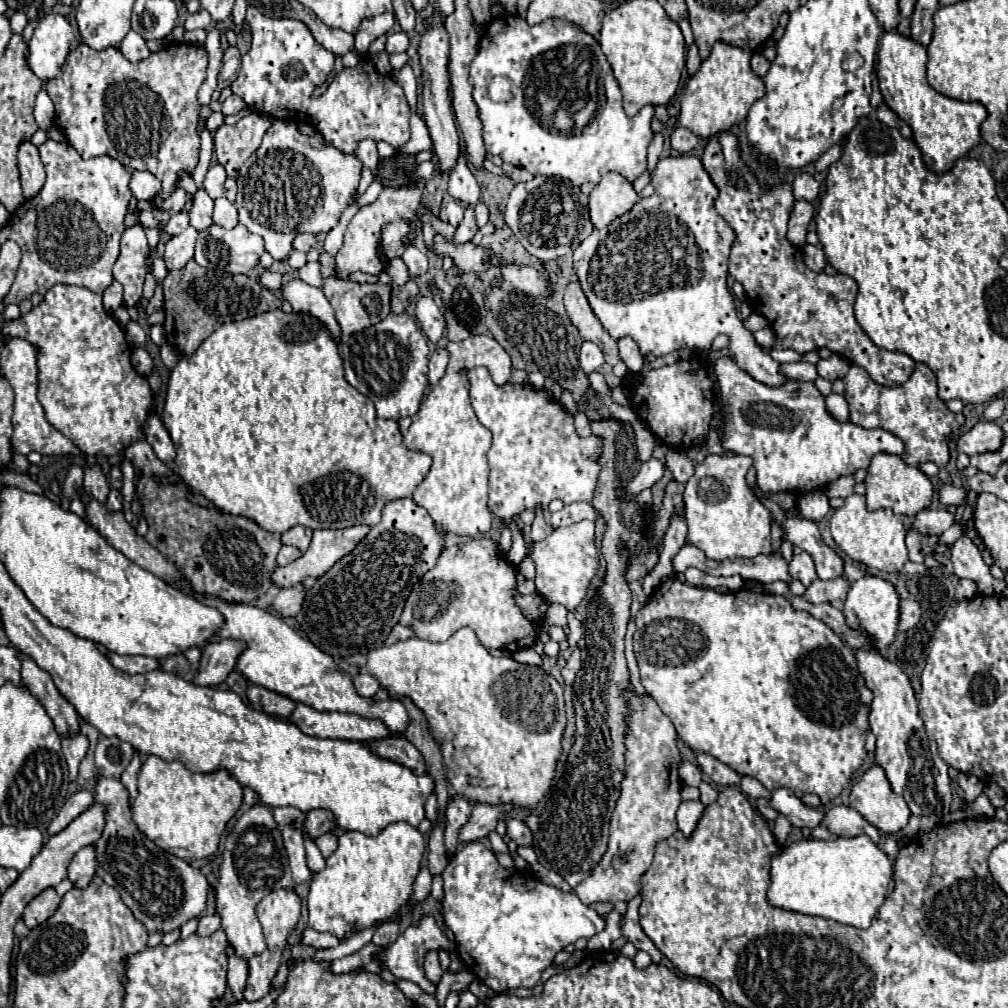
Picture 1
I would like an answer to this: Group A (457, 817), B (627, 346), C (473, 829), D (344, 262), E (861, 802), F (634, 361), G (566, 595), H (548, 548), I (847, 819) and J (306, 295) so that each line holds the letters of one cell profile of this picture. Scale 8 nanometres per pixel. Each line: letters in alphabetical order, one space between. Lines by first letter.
A
B F
C
D
E
G H
I
J

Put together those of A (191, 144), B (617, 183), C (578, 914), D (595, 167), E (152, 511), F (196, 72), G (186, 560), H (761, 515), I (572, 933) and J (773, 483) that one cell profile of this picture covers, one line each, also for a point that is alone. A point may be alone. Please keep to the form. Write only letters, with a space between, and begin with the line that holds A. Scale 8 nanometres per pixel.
A F
B
C I
D
E G
H
J

